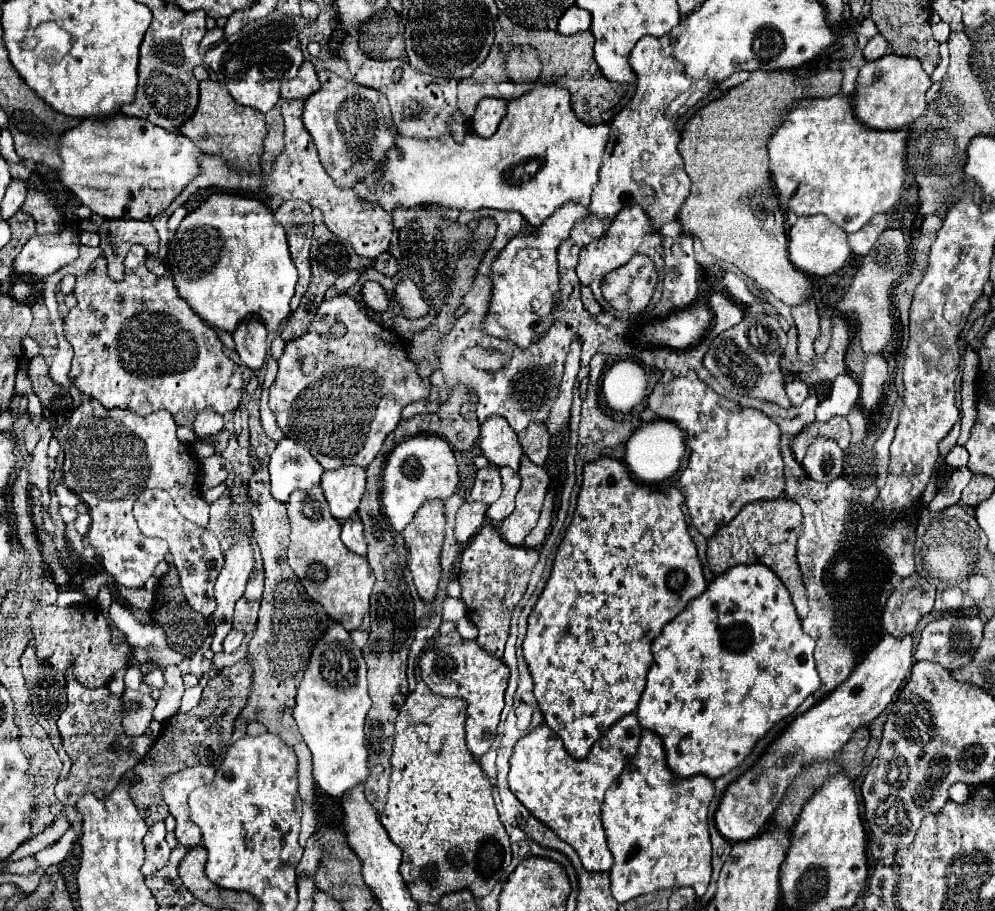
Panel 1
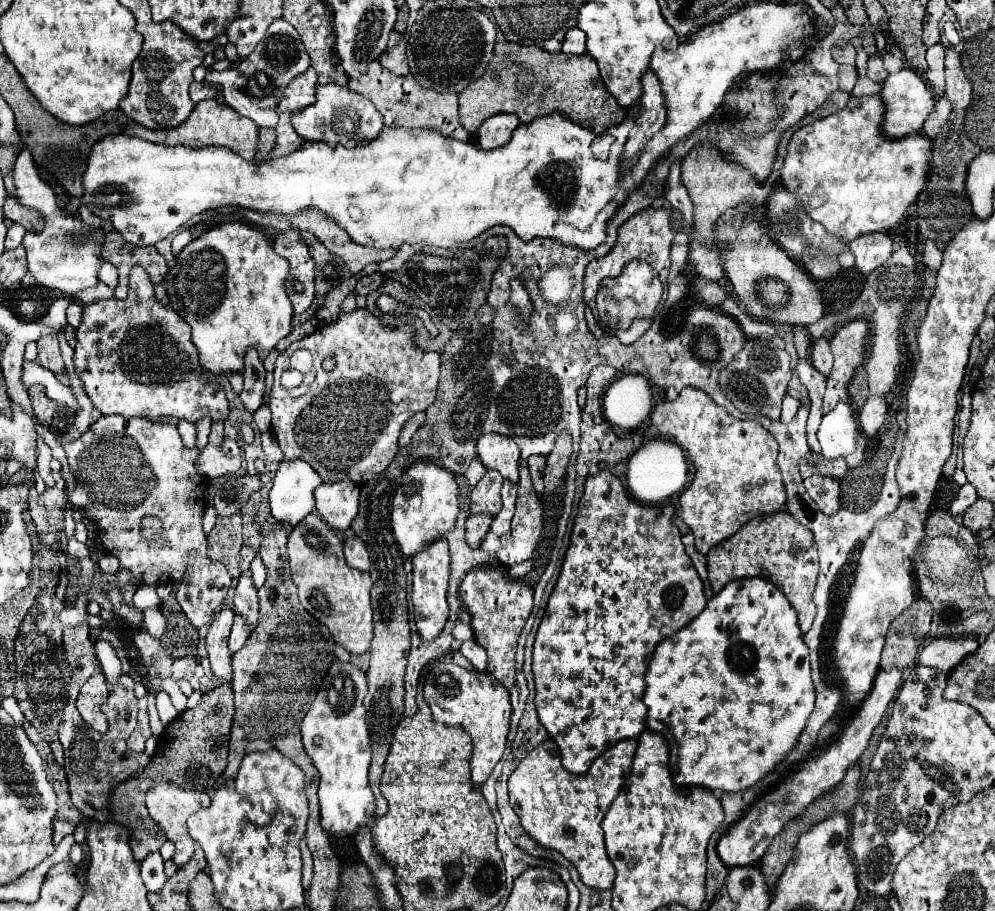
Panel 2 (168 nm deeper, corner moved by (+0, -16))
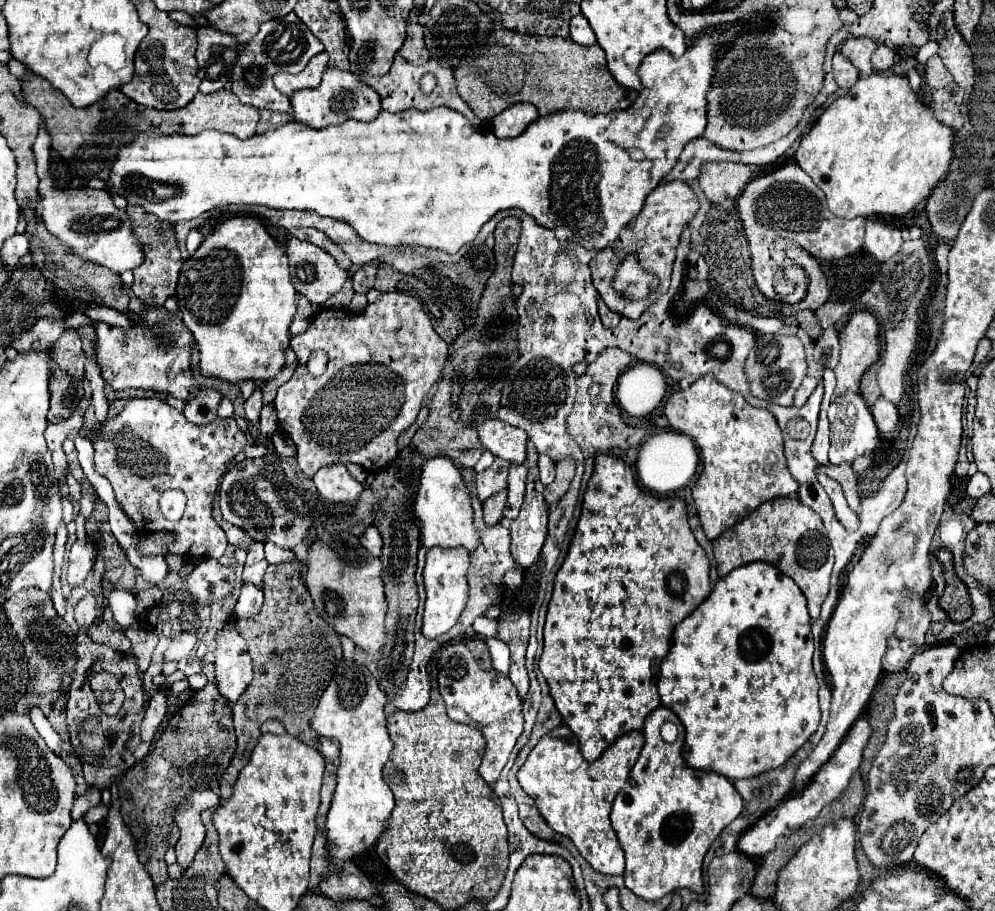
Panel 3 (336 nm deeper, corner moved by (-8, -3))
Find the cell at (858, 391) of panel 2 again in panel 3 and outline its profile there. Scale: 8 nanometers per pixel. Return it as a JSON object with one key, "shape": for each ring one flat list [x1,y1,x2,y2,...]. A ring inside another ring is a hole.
{"shape":[[879,363,871,365,871,367,863,373,863,377,861,377,859,393,863,395,863,399,865,399,865,403,867,403,869,407,871,407,871,405,877,401,877,397,881,395,879,385,877,385,877,379,875,379,875,375,877,375,877,367,879,367]]}

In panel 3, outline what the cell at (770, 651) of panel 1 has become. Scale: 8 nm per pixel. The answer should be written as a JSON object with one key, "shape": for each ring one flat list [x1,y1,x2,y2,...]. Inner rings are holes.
{"shape":[[755,561,747,563,743,567,737,567,731,571,727,577,719,579,711,595,705,599,703,605,699,605,683,623,679,623,673,631,671,639,671,649,667,657,661,663,661,673,659,673,659,697,661,705,671,709,681,723,685,725,685,745,683,745,683,759,691,769,701,769,701,771,715,771,719,775,725,775,729,779,747,779,761,775,765,771,781,767,819,727,819,701,817,701,817,677,813,673,811,665,813,657,813,635,811,635,811,617,807,613,807,601,801,589,781,571,777,571,771,563,765,561]]}

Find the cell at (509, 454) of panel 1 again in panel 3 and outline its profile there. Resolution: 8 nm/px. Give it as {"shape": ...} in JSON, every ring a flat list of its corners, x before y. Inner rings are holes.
{"shape":[[489,419,477,427,479,439,485,449,489,449,495,457,523,463,525,461,525,447,527,447,527,433,523,429,515,429,501,419]]}

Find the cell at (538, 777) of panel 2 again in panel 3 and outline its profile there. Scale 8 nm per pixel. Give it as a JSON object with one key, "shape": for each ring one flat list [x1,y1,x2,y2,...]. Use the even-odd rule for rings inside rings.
{"shape":[[567,725,547,733,529,753,523,767,517,771,517,781,523,791,535,799,535,805,547,825,573,841,583,859,599,873,623,875,625,857,617,835,609,821,609,811,615,795,625,785,641,749,643,733,631,731,621,735,603,755,589,763,579,751,577,737]]}

